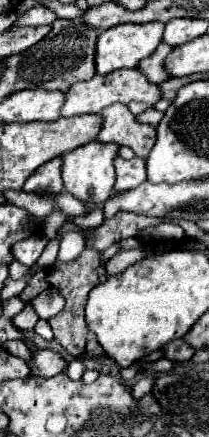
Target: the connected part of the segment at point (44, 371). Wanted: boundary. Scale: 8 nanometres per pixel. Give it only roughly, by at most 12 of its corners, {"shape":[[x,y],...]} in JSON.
{"shape":[[50,349],[32,351],[30,371],[54,377],[66,369],[66,359]]}

